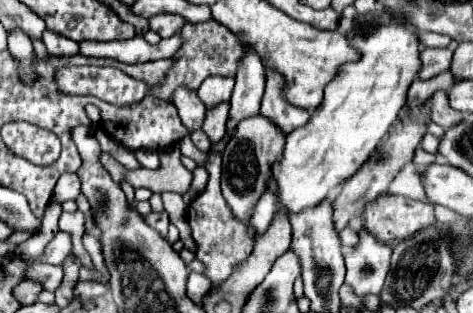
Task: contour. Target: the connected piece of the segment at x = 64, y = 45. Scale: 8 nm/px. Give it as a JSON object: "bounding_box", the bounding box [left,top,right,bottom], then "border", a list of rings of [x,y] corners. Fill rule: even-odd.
{"bounding_box":[44,32,80,56],"border":[[[44,32],[44,44],[52,56],[74,56],[80,50],[76,42],[54,32]]]}

